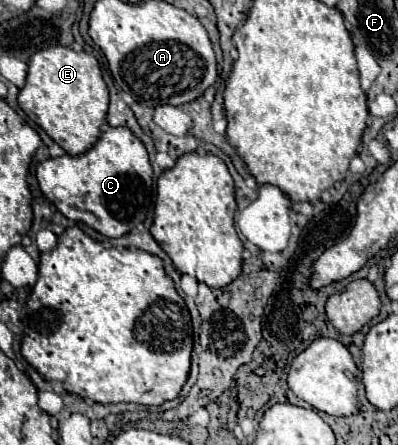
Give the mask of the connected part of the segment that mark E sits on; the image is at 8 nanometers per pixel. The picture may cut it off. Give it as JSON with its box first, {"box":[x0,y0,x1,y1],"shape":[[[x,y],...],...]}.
{"box":[19,44,109,154],"shape":[[[61,44],[35,52],[29,60],[27,82],[19,92],[19,106],[67,154],[87,152],[101,134],[109,106],[109,90],[97,58]]]}

